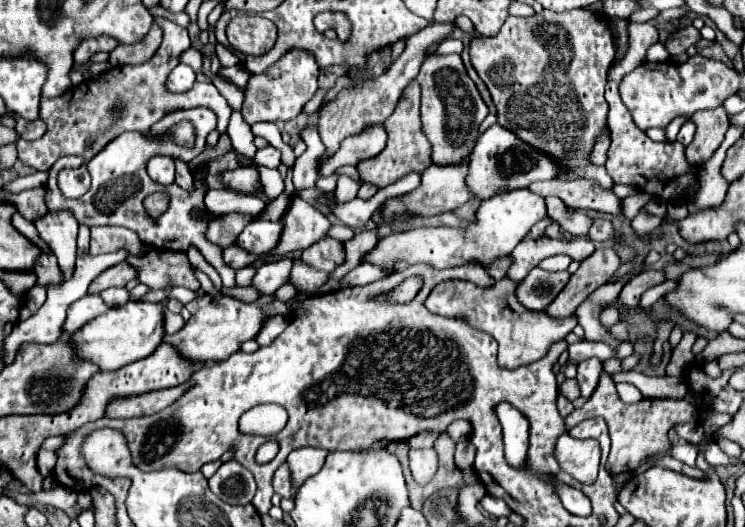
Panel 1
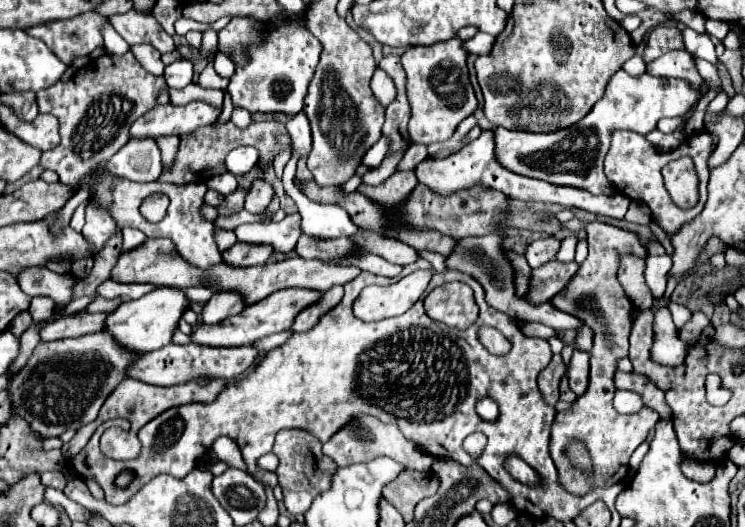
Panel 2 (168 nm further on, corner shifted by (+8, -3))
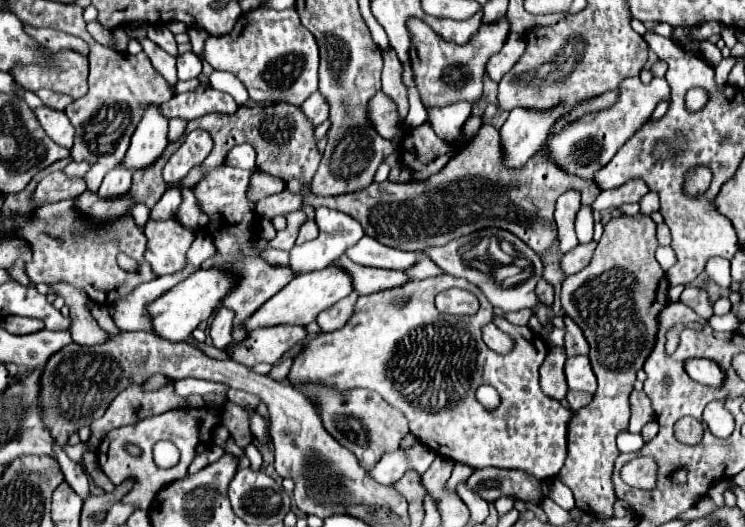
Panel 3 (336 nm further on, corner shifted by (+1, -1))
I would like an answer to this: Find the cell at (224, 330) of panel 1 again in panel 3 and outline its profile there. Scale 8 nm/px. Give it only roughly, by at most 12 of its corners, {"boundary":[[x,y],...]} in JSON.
{"boundary":[[337,266],[293,278],[243,328],[305,326],[353,290]]}

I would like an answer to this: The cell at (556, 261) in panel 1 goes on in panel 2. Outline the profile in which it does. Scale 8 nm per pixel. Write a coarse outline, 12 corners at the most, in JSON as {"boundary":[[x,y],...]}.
{"boundary":[[576,236],[564,238],[556,254],[560,262],[572,262],[576,254]]}

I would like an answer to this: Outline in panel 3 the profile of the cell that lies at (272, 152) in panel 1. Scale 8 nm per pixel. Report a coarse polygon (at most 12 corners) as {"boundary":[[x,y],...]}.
{"boundary":[[239,144],[229,150],[225,164],[255,170],[255,148]]}

